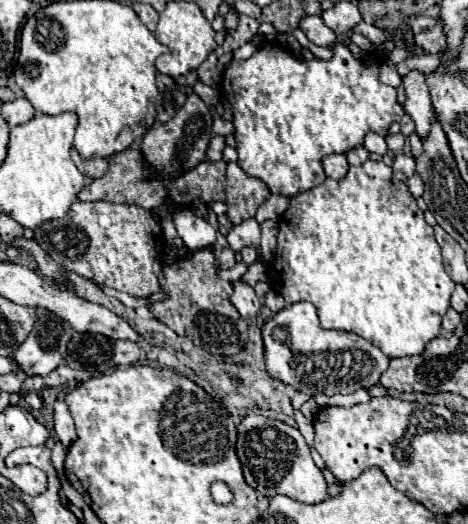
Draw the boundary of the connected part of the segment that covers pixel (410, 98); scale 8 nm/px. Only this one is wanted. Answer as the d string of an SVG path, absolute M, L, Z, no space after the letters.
M409 70L401 78L401 86L405 88L405 112L415 120L417 134L427 136L433 118L433 104L429 96L429 88L425 84L425 74L419 70Z

